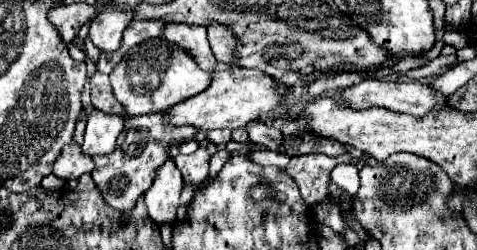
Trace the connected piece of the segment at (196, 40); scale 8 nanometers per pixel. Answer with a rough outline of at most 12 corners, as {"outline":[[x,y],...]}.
{"outline":[[169,22],[163,36],[215,72],[205,26]]}

